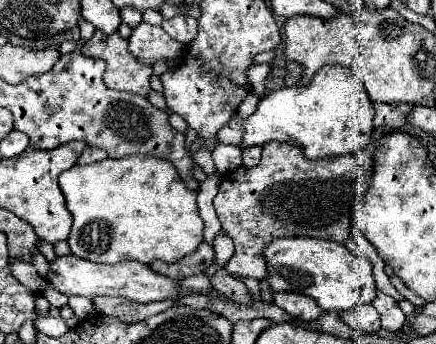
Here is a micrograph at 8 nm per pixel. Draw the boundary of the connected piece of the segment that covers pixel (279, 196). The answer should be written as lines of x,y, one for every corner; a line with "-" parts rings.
280,141
264,145
260,163
250,169
238,167
226,173
214,197
222,231
236,245
236,253
226,263
226,271
262,281
268,273
264,247
278,237
302,235
344,243
350,233
354,203
360,195
360,181
362,167
356,163
356,155
312,161
296,145

